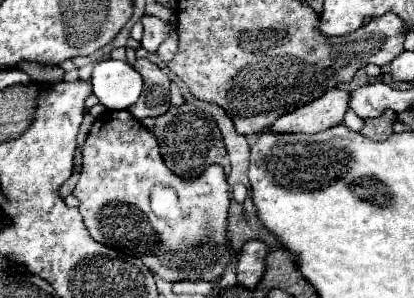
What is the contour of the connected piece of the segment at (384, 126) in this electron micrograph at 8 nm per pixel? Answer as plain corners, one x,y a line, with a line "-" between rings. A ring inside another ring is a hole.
385,112
379,118
369,118
369,120
365,120
361,134
371,140
385,140
385,136
389,136
393,132
391,120
393,120
393,112

